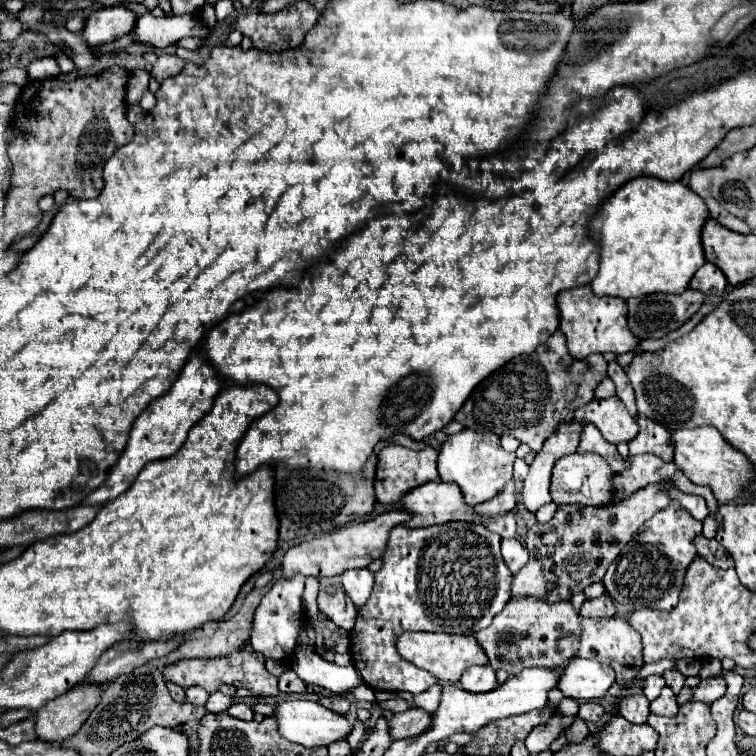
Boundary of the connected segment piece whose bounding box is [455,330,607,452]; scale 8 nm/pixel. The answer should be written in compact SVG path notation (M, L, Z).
M557 330L545 344L539 344L533 354L517 356L487 376L471 392L467 402L455 414L455 420L471 430L487 430L489 418L489 432L515 436L529 444L533 452L539 452L545 438L559 426L559 422L571 422L575 410L595 398L595 388L605 376L607 362L601 354L583 360L573 358L567 352L563 332Z

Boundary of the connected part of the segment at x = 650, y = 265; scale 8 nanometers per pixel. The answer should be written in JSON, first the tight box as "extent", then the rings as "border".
{"extent":[591,176,709,298],"border":[[[639,176],[621,186],[595,214],[591,222],[591,232],[601,246],[601,266],[591,288],[597,296],[617,296],[617,298],[637,298],[653,292],[681,294],[693,274],[705,264],[701,230],[709,218],[705,202],[683,182],[665,182],[653,176]]]}

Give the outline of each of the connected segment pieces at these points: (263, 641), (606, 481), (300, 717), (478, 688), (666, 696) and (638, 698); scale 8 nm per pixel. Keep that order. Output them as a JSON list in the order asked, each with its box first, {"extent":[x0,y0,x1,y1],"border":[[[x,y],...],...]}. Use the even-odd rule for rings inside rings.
[{"extent":[251,574,305,664],"border":[[[297,574],[289,580],[285,578],[277,580],[273,588],[269,590],[269,594],[265,594],[259,608],[255,610],[255,620],[253,620],[253,630],[251,630],[251,646],[257,654],[263,654],[265,658],[273,658],[283,664],[291,662],[291,656],[299,642],[299,632],[305,622],[305,612],[301,604],[303,586],[305,586],[305,576]]]},{"extent":[551,452,615,506],"border":[[[593,452],[585,454],[567,454],[557,460],[553,466],[553,476],[551,476],[551,498],[557,506],[561,504],[581,504],[581,506],[607,506],[613,502],[615,488],[611,484],[613,472],[605,464],[603,456],[597,456]]]},{"extent":[275,700,351,748],"border":[[[293,700],[293,702],[281,702],[275,706],[275,716],[279,722],[279,732],[305,748],[317,748],[333,744],[335,740],[343,740],[351,734],[351,724],[343,714],[337,714],[333,710],[327,710],[319,702],[307,702],[307,700]]]},{"extent":[459,666,497,692],"border":[[[471,666],[463,672],[459,682],[467,692],[491,692],[497,688],[495,670],[491,666]]]},{"extent":[651,686,679,716],"border":[[[665,686],[661,696],[651,702],[651,712],[659,716],[675,716],[679,712],[679,704],[675,700],[675,694]]]},{"extent":[619,694,649,724],"border":[[[643,694],[627,696],[621,700],[619,714],[633,724],[645,724],[649,716],[649,700]]]}]

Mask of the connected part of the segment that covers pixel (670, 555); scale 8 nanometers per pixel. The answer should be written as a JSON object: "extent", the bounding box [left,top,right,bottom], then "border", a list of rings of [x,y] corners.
{"extent":[603,504,701,610],"border":[[[669,504],[647,520],[637,536],[621,550],[621,556],[613,560],[603,578],[607,594],[619,602],[635,608],[659,608],[671,610],[681,594],[685,572],[695,560],[697,550],[693,538],[701,534],[701,522],[687,514],[679,504]]]}

